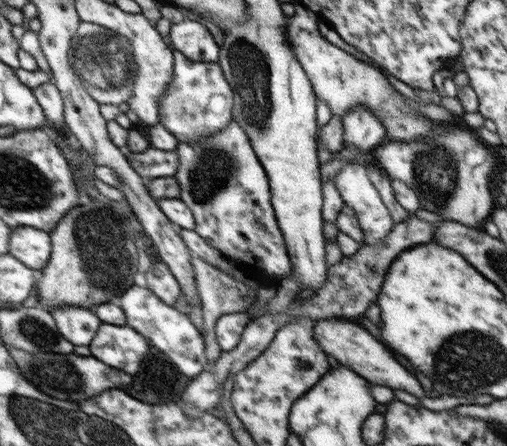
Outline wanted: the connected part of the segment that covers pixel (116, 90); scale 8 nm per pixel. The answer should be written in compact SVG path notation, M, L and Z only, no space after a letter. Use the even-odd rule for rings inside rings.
M80 21L71 41L69 63L87 93L101 105L125 107L131 98L133 79L137 78L137 66L134 65L131 48L130 40L114 30L97 23Z

